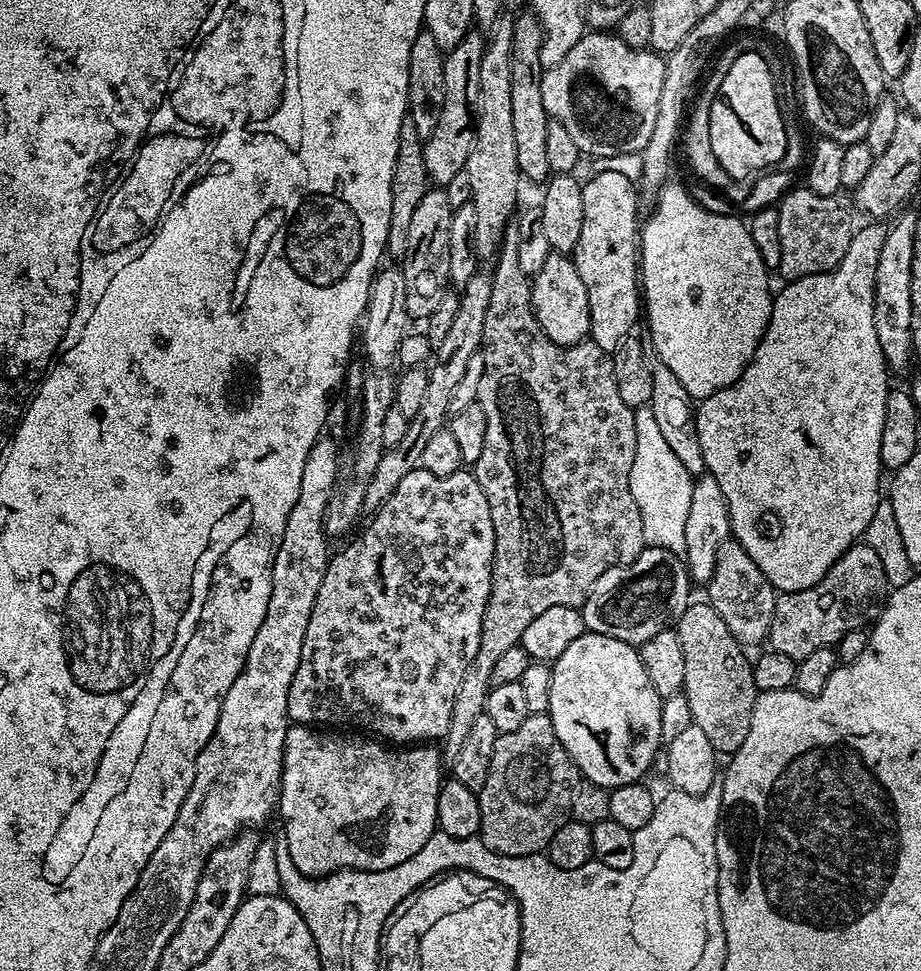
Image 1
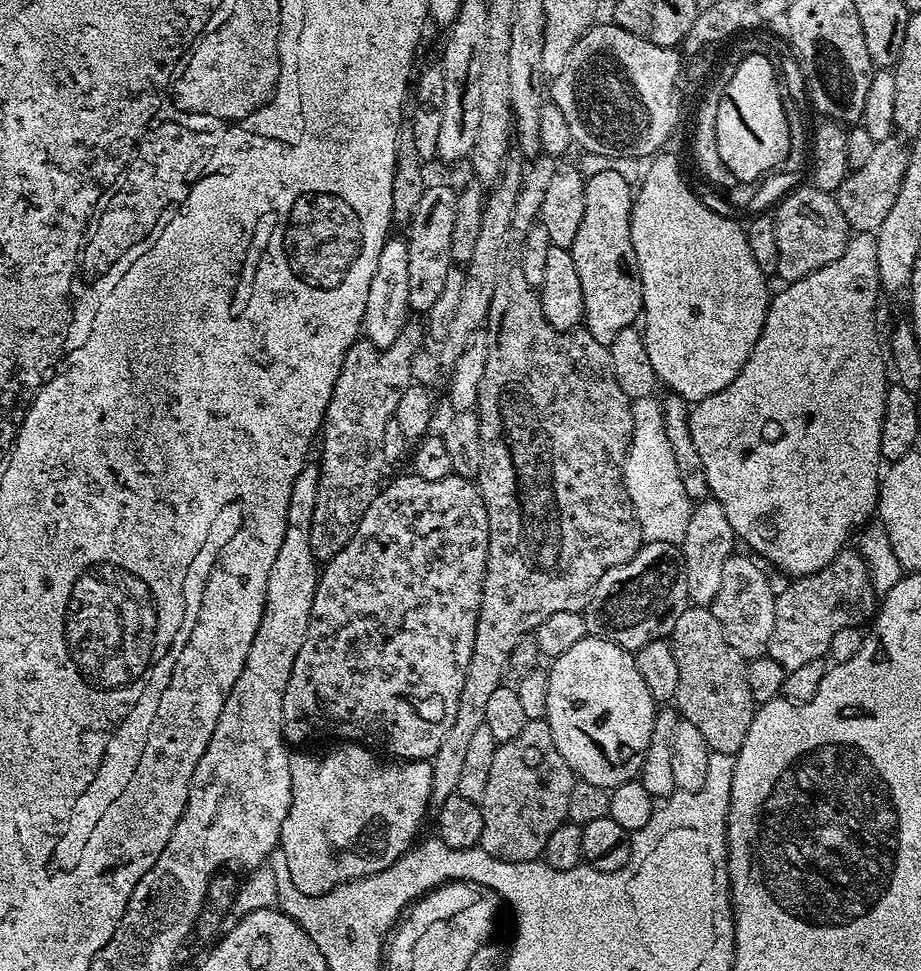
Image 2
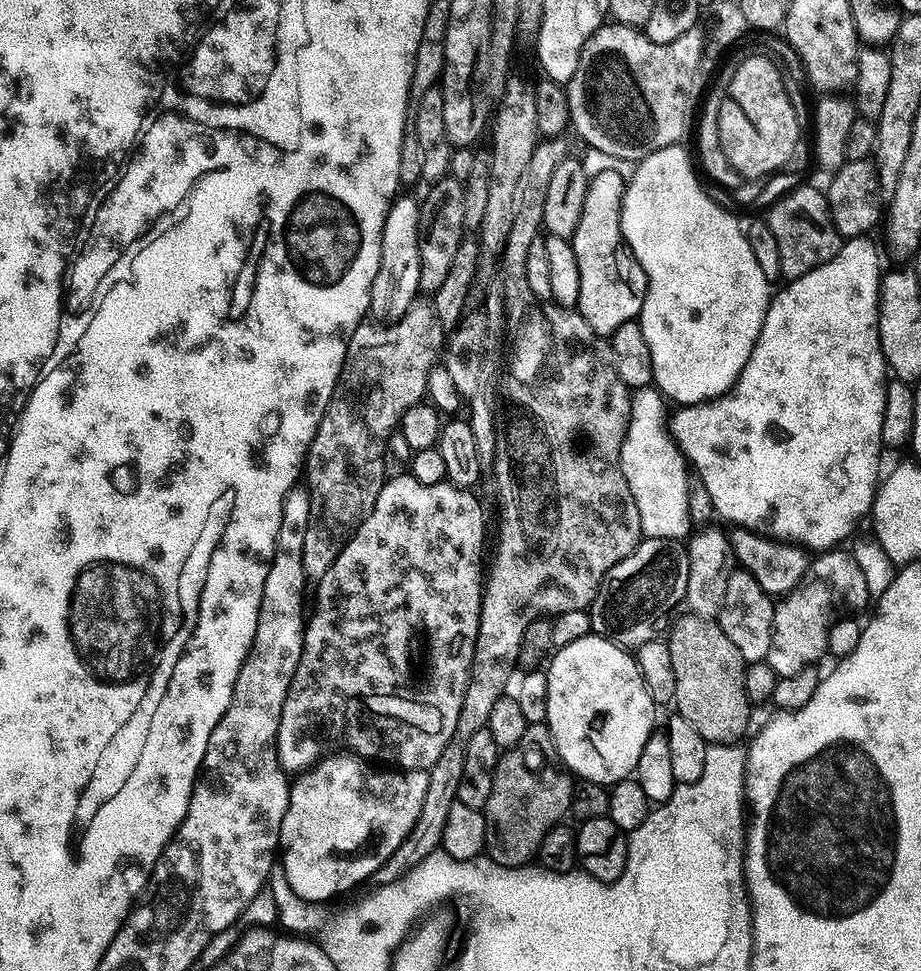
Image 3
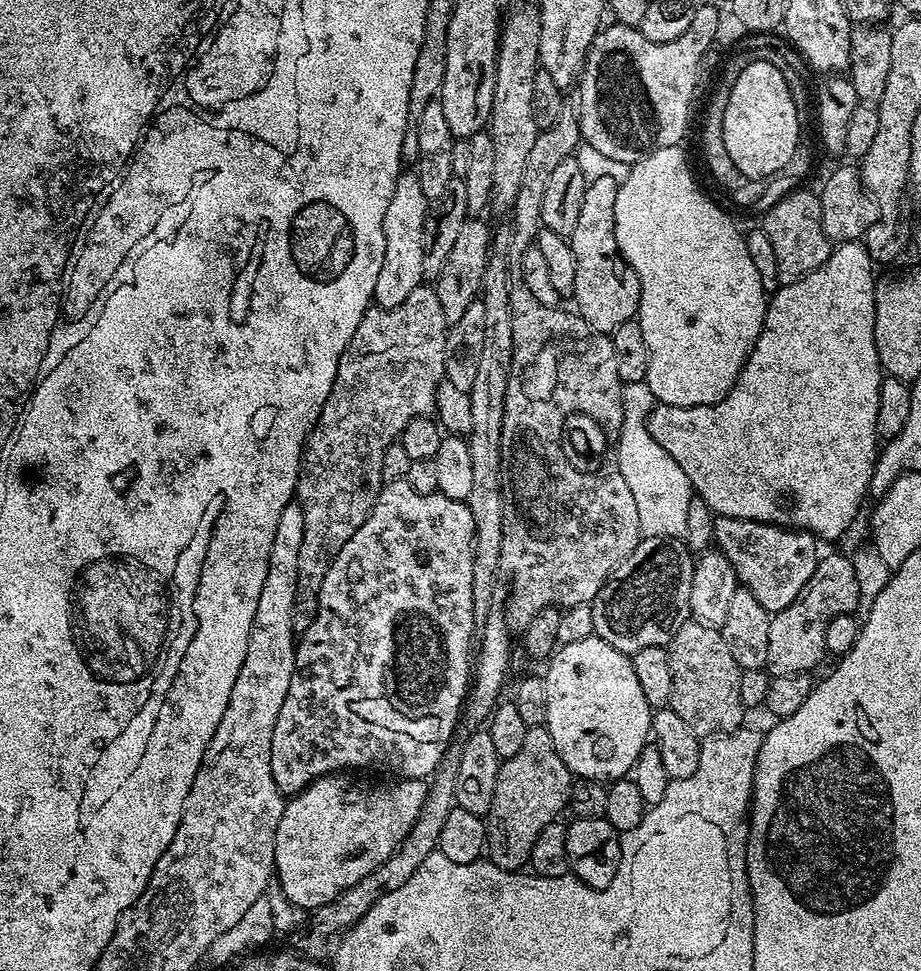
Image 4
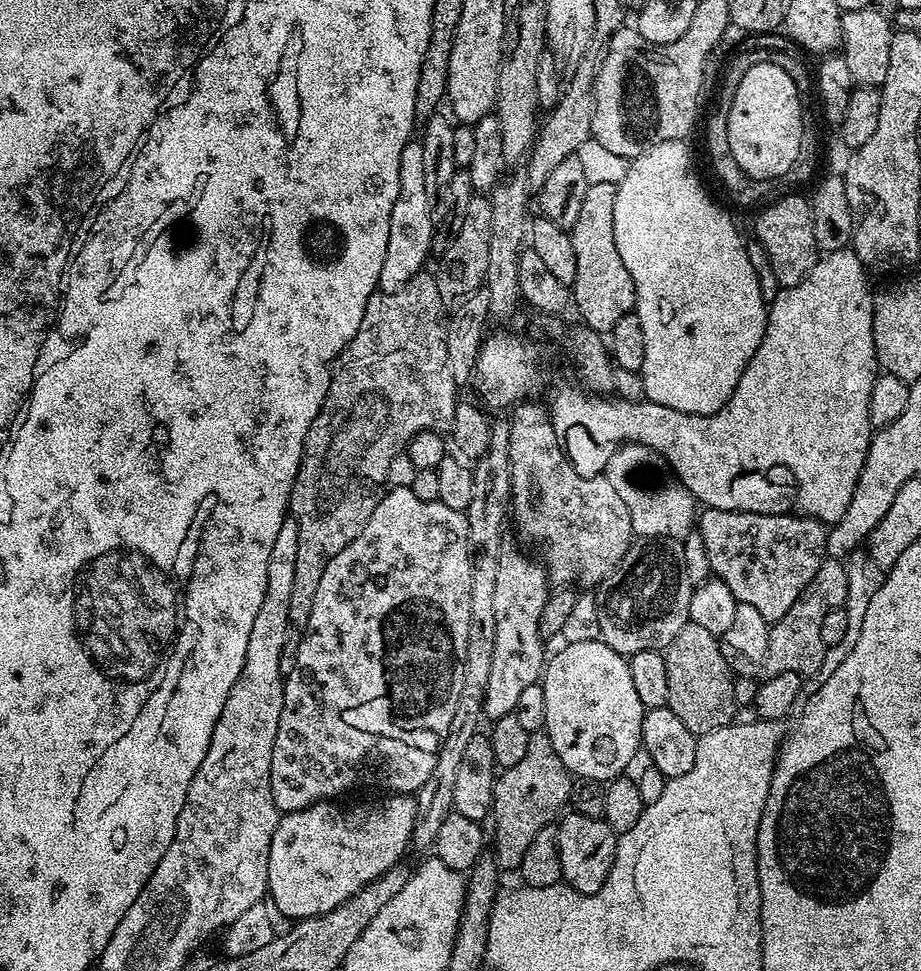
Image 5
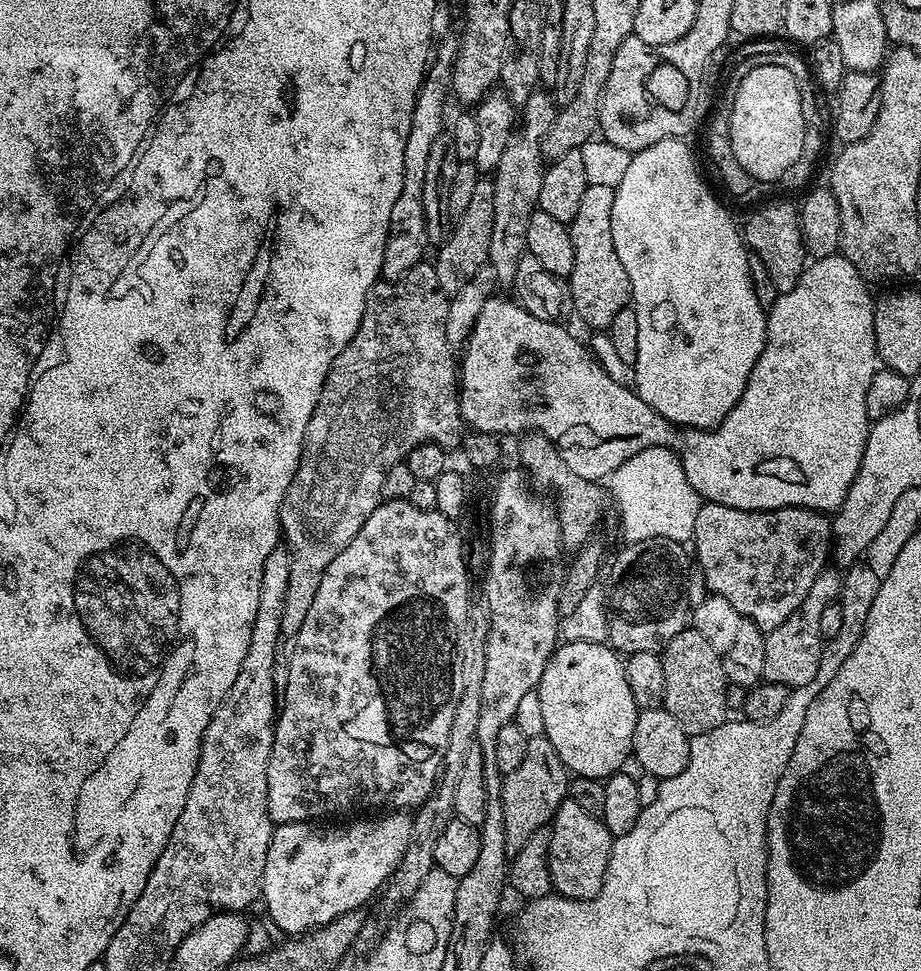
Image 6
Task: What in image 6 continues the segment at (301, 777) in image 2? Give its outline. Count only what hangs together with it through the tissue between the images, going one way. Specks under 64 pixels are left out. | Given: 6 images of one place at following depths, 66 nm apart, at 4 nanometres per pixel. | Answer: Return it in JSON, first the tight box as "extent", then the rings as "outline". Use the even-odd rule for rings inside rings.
{"extent":[262,810,412,937],"outline":[[[392,810],[381,816],[384,817],[381,820],[374,821],[373,824],[367,824],[364,820],[356,820],[353,824],[342,825],[341,828],[323,828],[325,825],[320,822],[290,822],[289,824],[278,824],[273,827],[270,850],[266,854],[266,870],[262,878],[262,904],[268,907],[269,918],[285,932],[283,934],[285,937],[303,936],[305,932],[310,932],[314,928],[321,928],[323,924],[334,922],[334,918],[338,918],[342,914],[363,909],[365,907],[363,904],[375,892],[377,895],[388,883],[390,874],[398,866],[398,862],[402,862],[402,854],[406,854],[406,846],[410,843],[412,816],[404,810]]]}

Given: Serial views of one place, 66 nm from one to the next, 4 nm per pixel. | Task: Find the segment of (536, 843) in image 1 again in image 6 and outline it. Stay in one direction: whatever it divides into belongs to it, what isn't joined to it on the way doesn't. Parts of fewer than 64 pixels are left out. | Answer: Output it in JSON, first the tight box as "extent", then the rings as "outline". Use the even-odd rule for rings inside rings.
{"extent":[502,736,570,854],"outline":[[[529,736],[526,755],[513,772],[503,777],[502,814],[506,826],[506,850],[515,854],[526,846],[530,834],[534,830],[551,825],[558,806],[570,792],[570,773],[565,768],[562,758],[558,758],[558,750],[550,746],[548,737]]]}

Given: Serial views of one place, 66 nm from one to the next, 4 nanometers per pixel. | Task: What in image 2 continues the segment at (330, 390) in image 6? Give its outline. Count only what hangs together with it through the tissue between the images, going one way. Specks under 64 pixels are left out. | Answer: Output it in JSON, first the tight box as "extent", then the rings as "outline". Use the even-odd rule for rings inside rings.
{"extent":[310,326,422,561],"outline":[[[406,326],[402,334],[390,346],[376,348],[366,338],[357,339],[350,346],[346,358],[342,362],[342,370],[338,374],[338,382],[334,386],[334,394],[328,403],[324,415],[322,440],[324,449],[320,452],[318,467],[318,502],[314,502],[314,518],[310,522],[310,550],[316,555],[317,561],[333,560],[339,552],[354,538],[354,530],[358,522],[362,522],[362,514],[370,510],[370,502],[379,494],[382,487],[380,475],[384,472],[384,435],[393,423],[398,398],[413,383],[411,376],[411,359],[422,348],[420,332],[413,326]]]}

